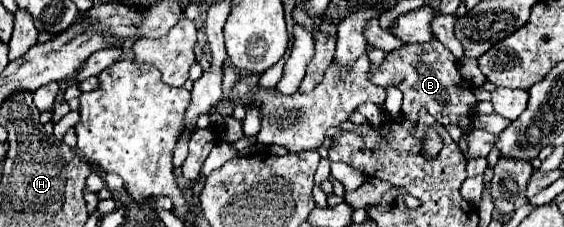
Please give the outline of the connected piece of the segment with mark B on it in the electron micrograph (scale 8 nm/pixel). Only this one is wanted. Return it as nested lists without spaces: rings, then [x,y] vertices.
[[[431,40],[425,44],[407,44],[387,52],[379,68],[375,68],[375,64],[369,66],[369,80],[383,86],[393,84],[403,92],[403,114],[407,120],[417,122],[419,108],[427,108],[427,112],[439,124],[447,126],[451,122],[457,122],[459,114],[473,114],[477,104],[473,96],[473,86],[463,80],[457,68],[459,66],[453,54],[441,42]]]

